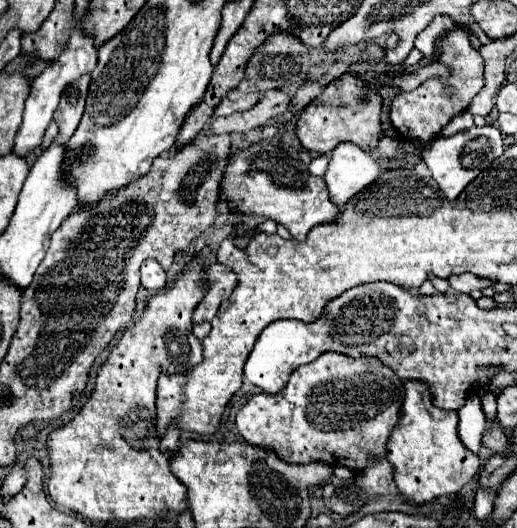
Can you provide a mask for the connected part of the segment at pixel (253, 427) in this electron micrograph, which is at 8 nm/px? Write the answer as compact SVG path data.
M326 352L318 360L296 368L288 386L278 394L260 392L238 412L236 426L248 444L268 448L286 462L308 464L324 462L328 466L346 466L352 472L362 472L370 456L386 458L388 436L398 422L404 400L404 382L376 358L350 358L336 352Z

